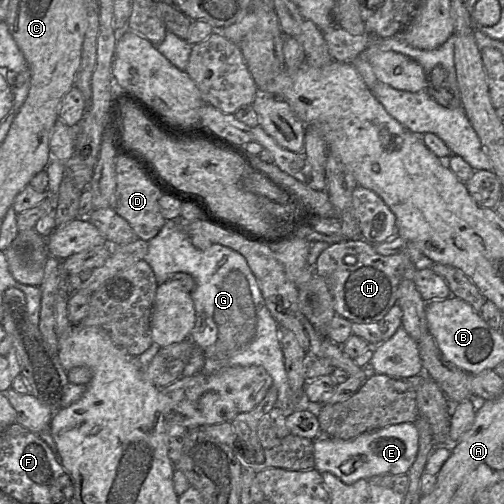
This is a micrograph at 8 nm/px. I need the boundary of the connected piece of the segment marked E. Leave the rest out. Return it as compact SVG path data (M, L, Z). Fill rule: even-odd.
M404 422L364 433L348 441L321 436L313 440L315 467L320 473L331 473L344 484L379 475L408 474L419 449L419 431L414 423Z

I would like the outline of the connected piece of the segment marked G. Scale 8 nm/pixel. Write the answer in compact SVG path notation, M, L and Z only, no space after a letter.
M168 220L159 233L148 241L148 252L144 260L151 266L159 284L169 280L177 272L188 273L194 278L196 285L190 294L194 302L196 322L189 339L204 355L202 373L212 375L234 366L261 366L272 377L273 387L277 390L275 407L282 409L286 417L295 411L310 411L317 415L317 407L320 406L312 403L306 394L299 398L292 394L280 342L280 327L267 308L259 283L242 254L220 244L199 250L182 228L180 220Z

